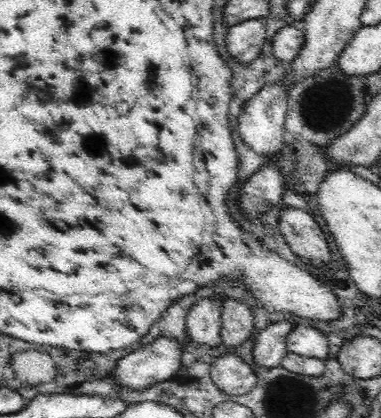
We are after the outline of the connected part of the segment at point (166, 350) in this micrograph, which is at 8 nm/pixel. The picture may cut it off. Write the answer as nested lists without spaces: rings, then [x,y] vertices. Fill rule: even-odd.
[[[160,335],[118,361],[113,374],[116,383],[140,394],[158,381],[170,379],[180,369],[182,350],[181,343]]]

